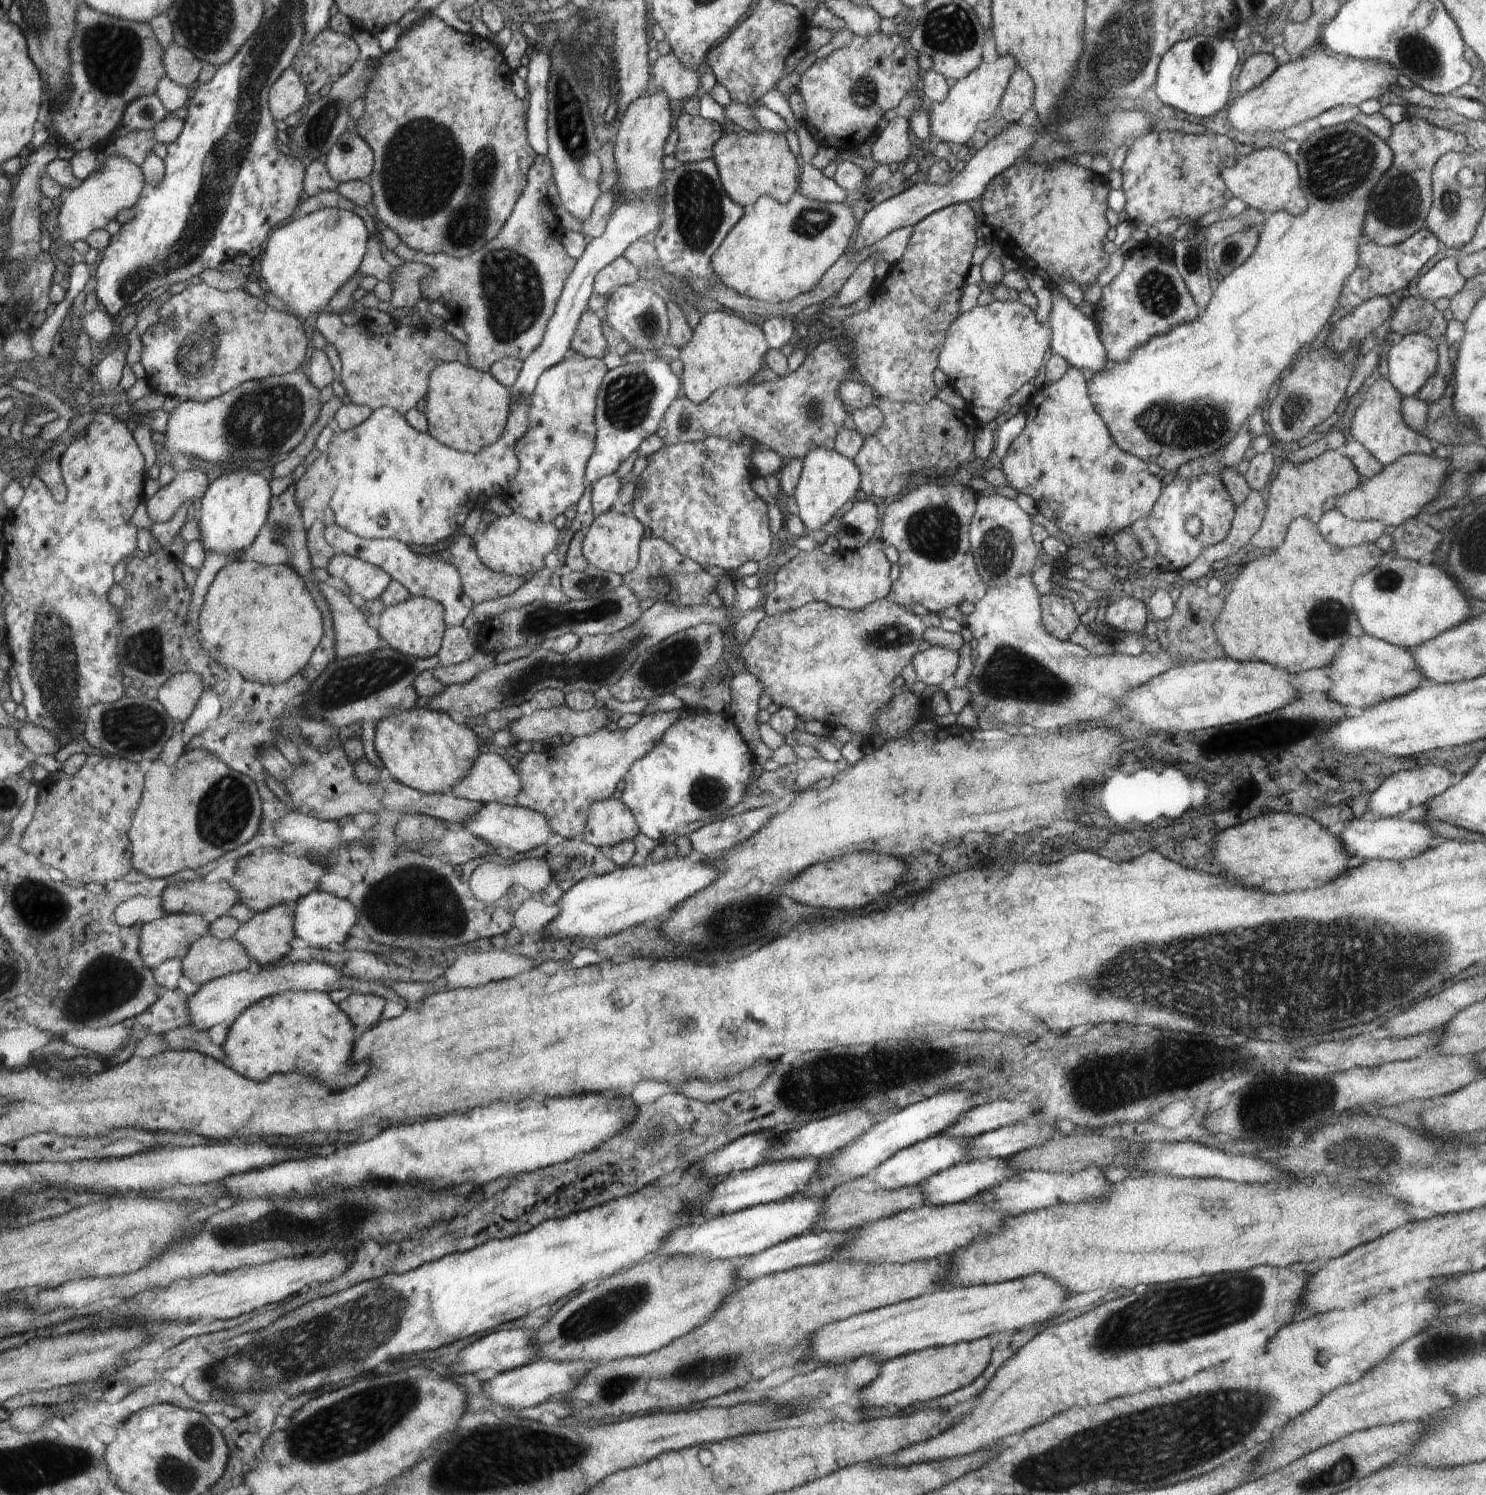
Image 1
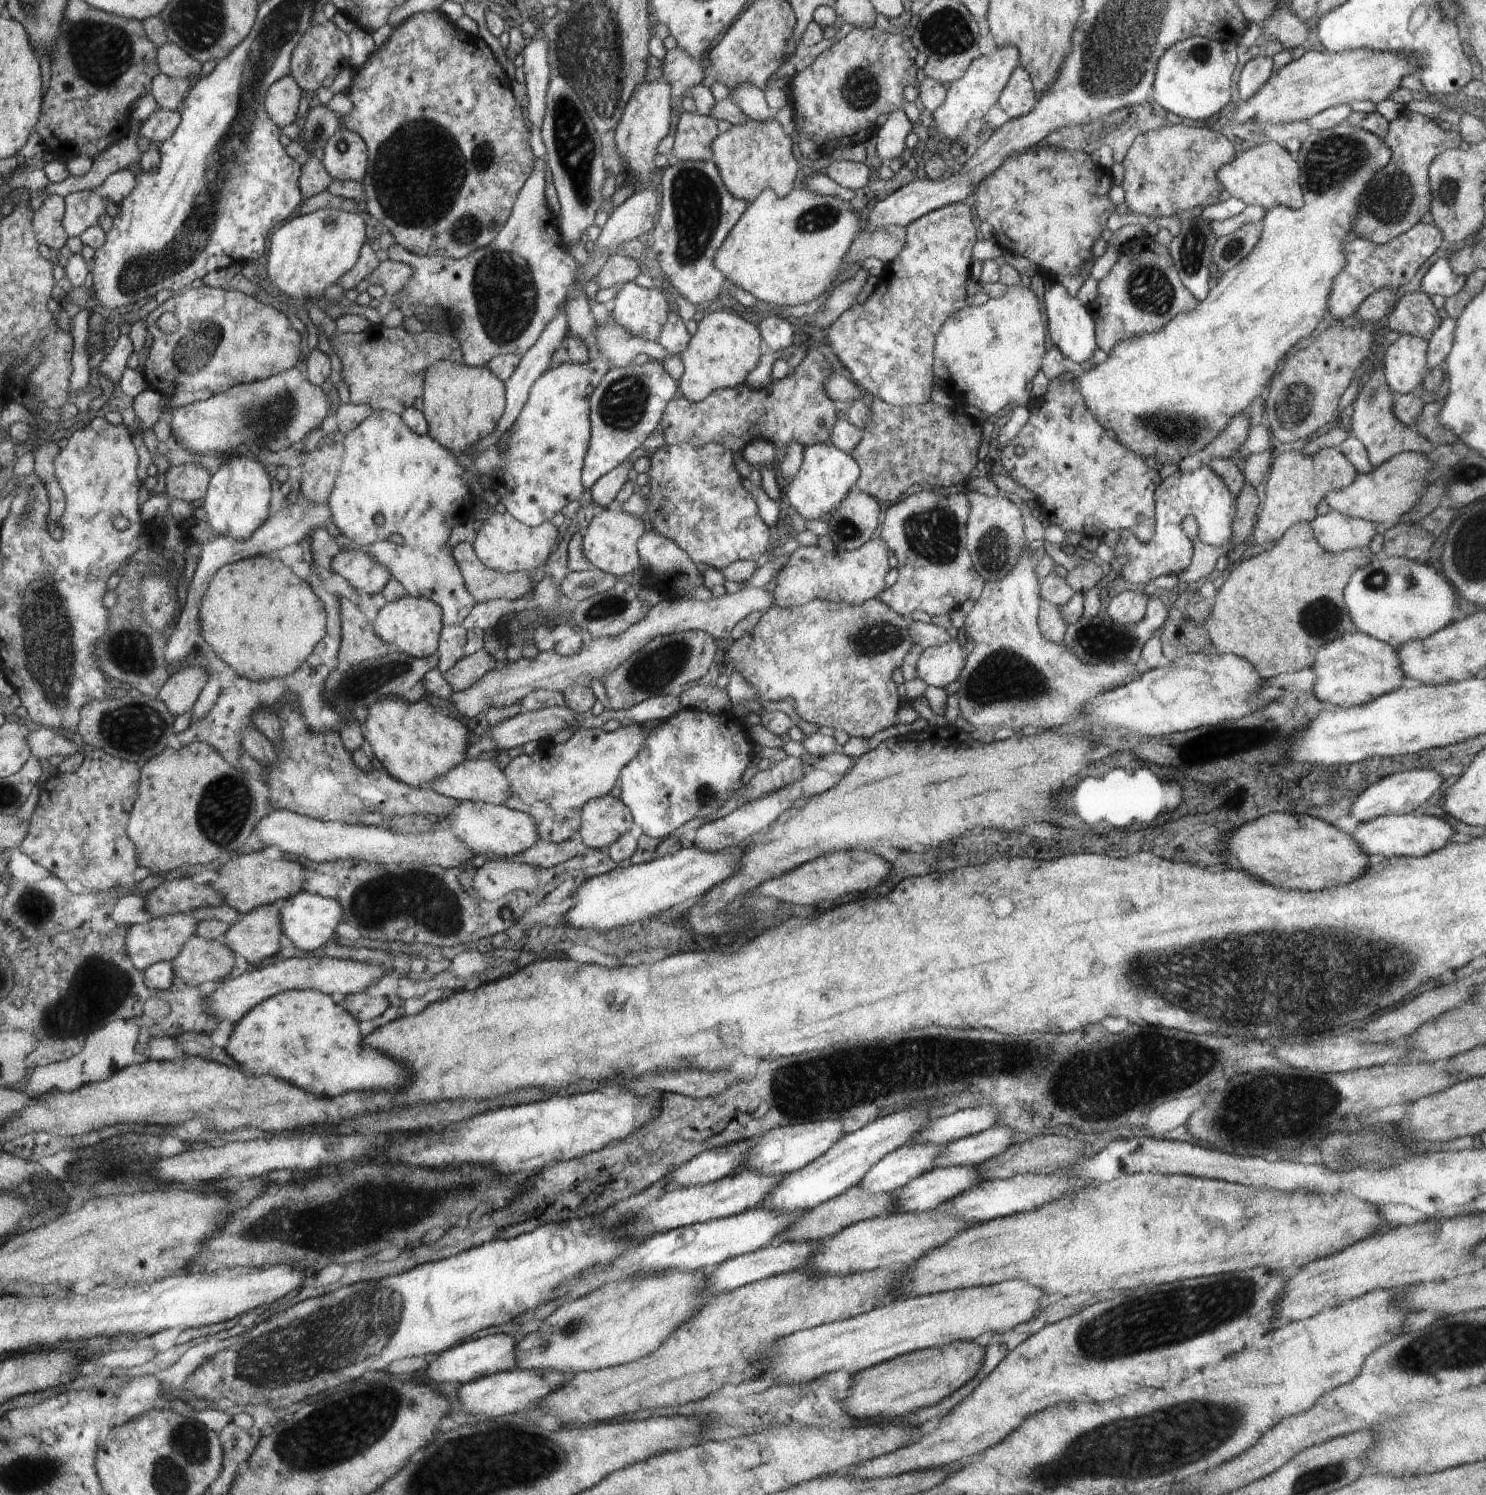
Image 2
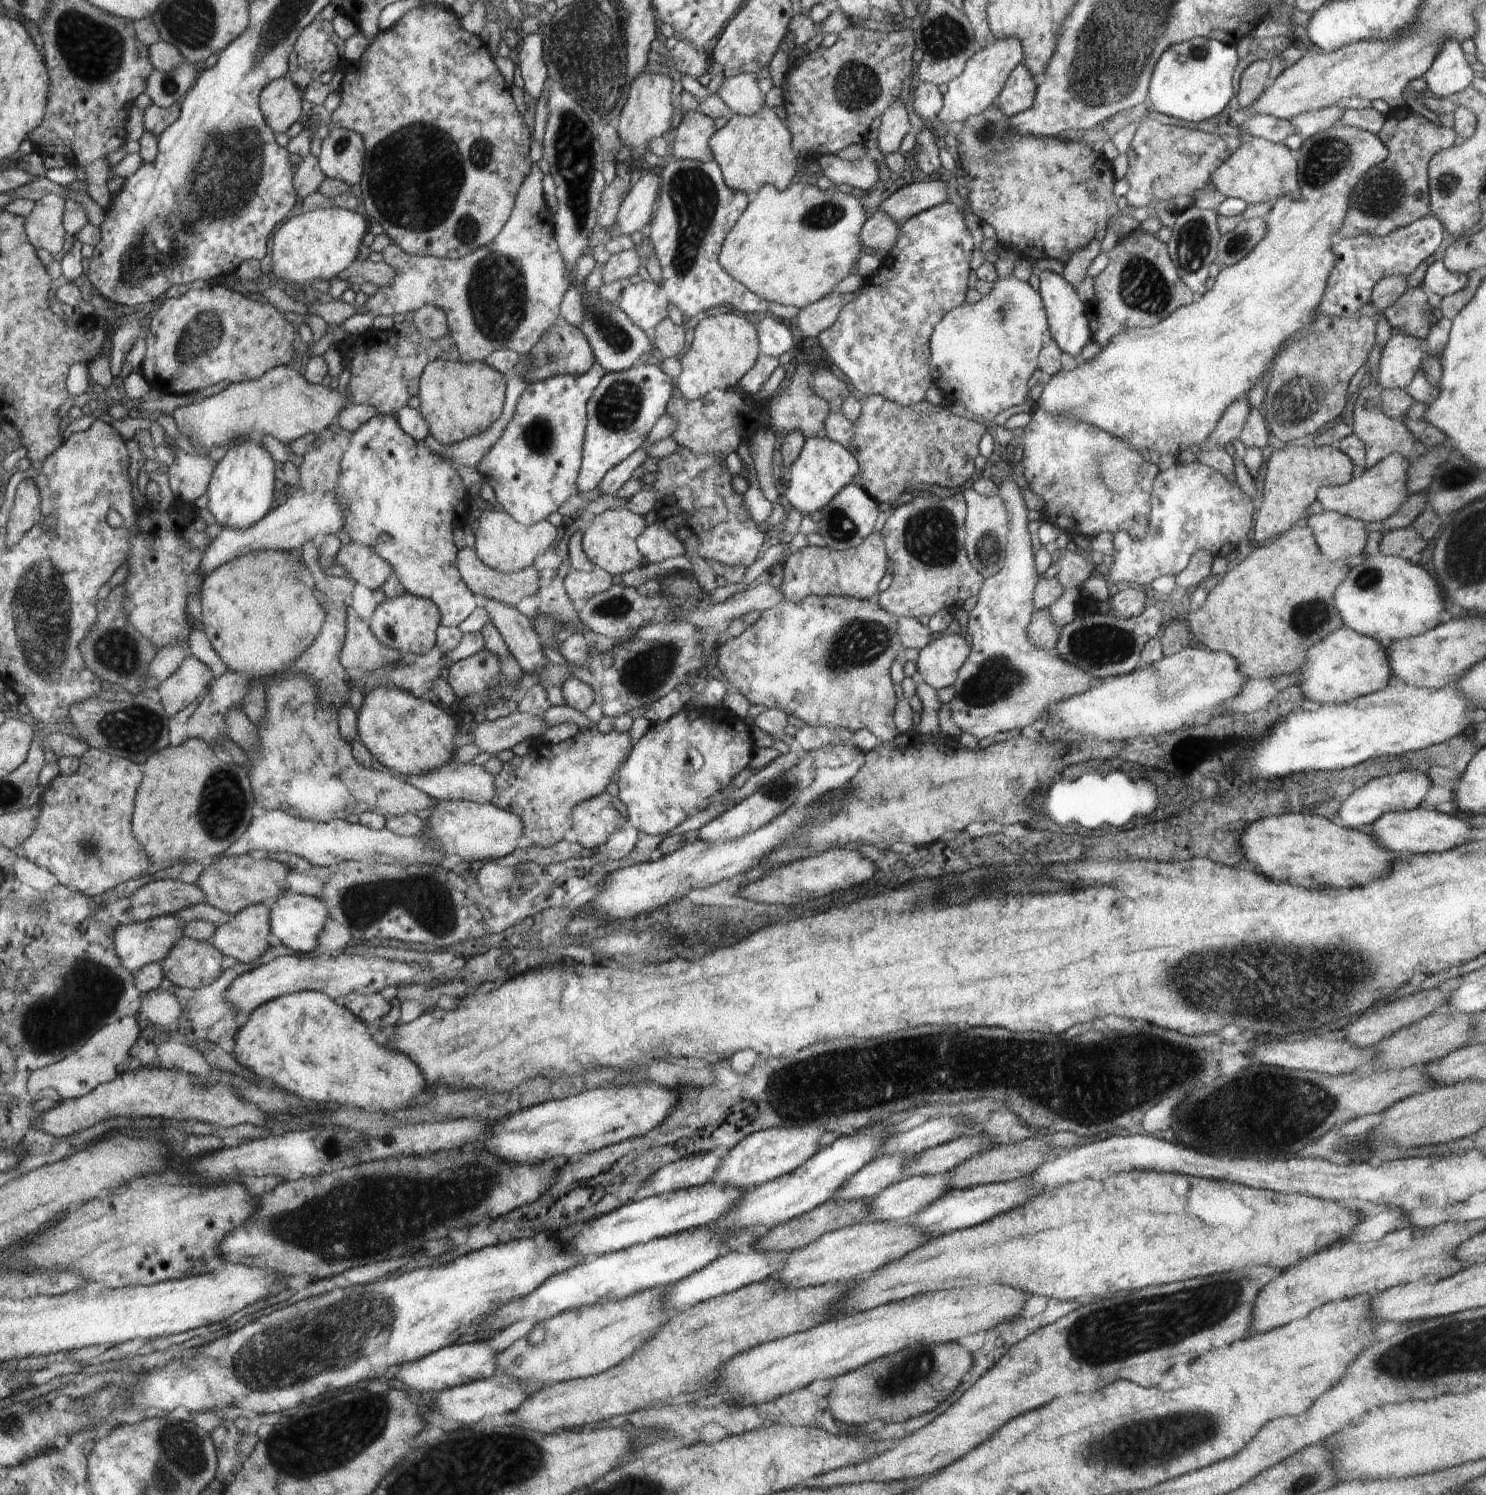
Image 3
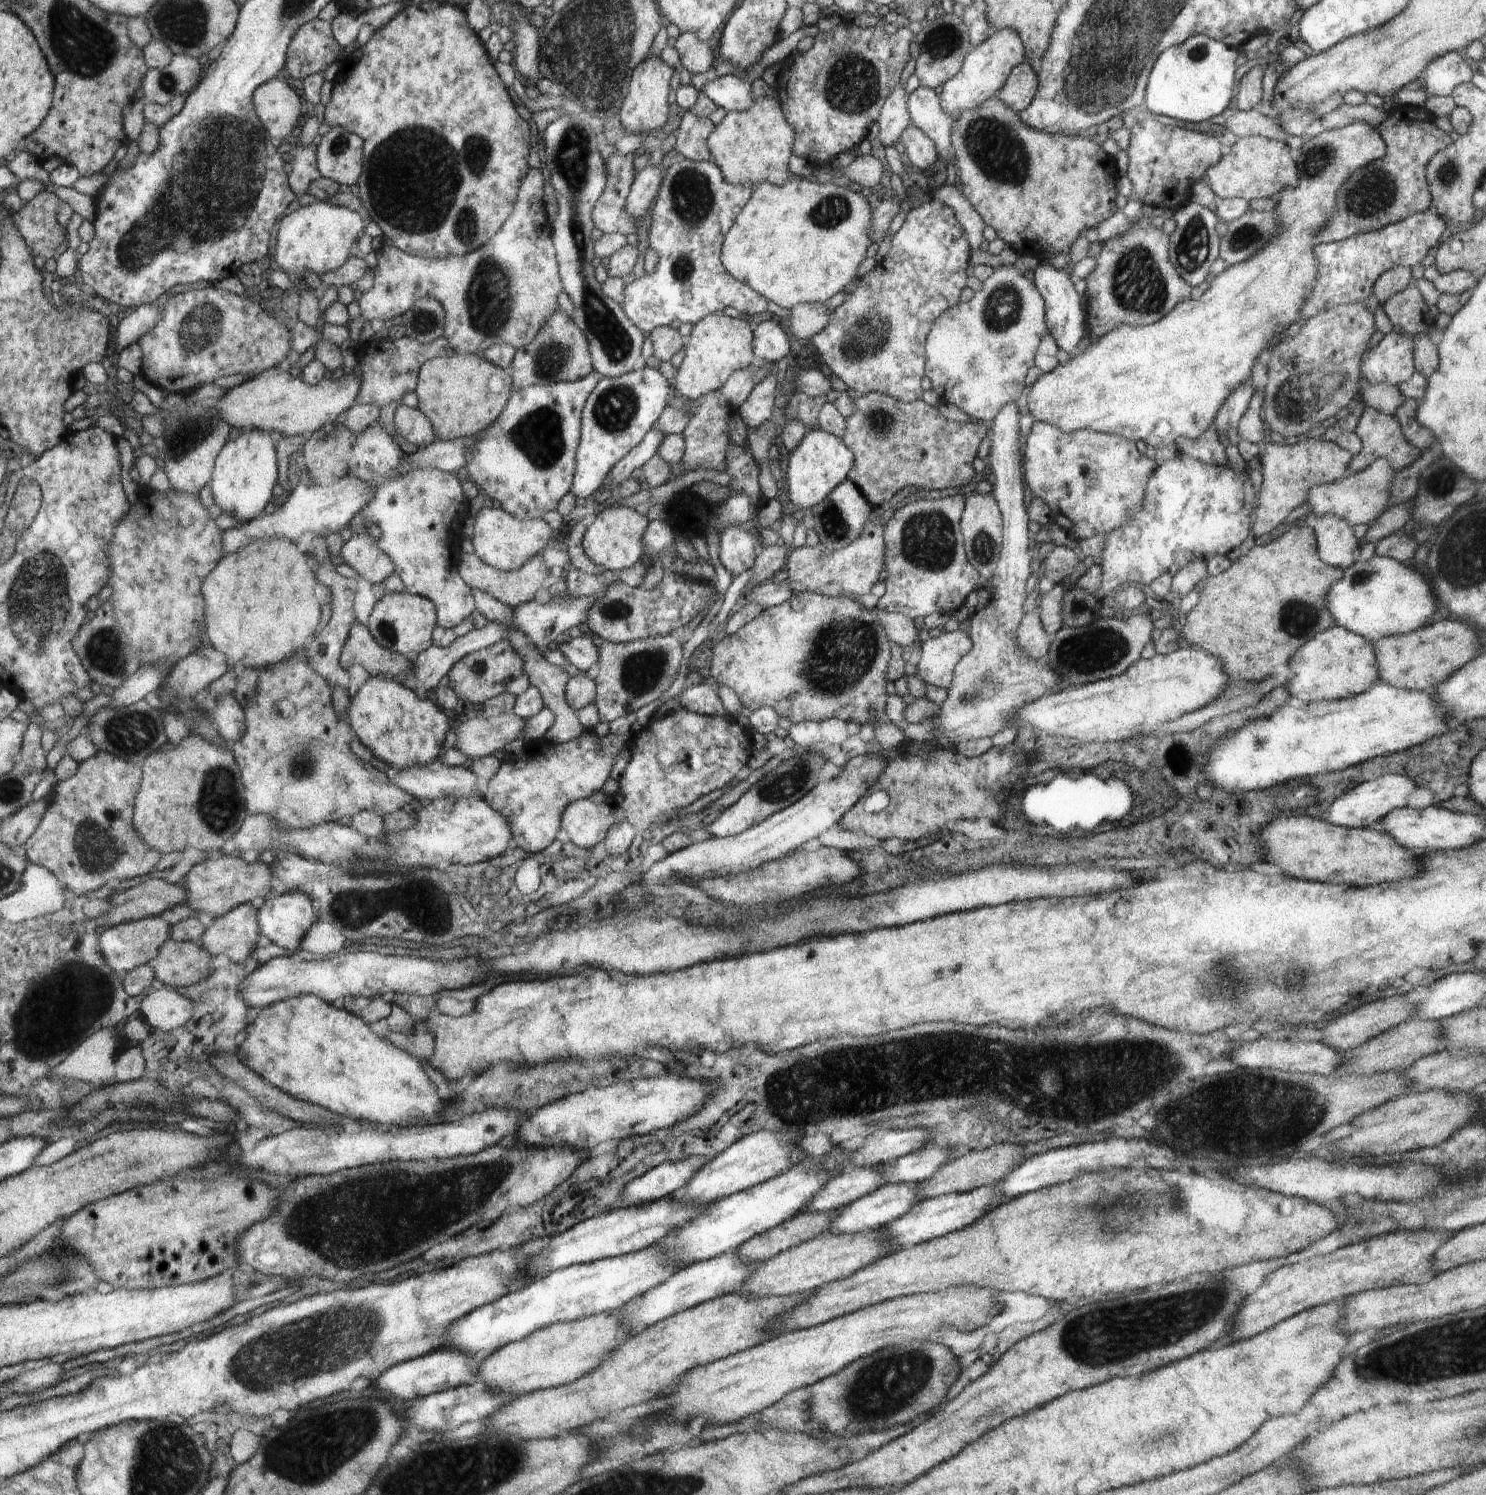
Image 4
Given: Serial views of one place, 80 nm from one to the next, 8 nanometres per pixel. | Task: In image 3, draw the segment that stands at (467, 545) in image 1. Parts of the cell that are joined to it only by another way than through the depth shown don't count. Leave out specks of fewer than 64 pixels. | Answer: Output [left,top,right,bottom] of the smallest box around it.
[458,548,538,607]

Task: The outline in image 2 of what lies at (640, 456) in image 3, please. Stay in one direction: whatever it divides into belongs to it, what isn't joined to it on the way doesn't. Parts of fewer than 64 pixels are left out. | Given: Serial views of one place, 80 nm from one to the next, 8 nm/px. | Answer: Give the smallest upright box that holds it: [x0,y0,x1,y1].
[590,461,633,509]

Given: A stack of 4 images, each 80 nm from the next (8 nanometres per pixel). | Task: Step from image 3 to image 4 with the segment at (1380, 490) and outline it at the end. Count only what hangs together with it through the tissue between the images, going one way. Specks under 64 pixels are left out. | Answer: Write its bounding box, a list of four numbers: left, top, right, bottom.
[1307,458,1395,526]

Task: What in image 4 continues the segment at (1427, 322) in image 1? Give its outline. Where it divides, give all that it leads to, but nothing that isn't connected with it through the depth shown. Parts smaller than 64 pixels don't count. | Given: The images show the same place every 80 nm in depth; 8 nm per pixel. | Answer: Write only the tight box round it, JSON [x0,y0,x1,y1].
[1382,283,1431,335]

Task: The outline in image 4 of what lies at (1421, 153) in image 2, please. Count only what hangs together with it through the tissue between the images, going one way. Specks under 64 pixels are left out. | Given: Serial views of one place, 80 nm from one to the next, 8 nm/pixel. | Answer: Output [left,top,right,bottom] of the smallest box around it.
[1316,104,1452,242]

